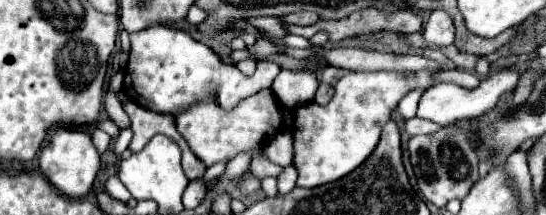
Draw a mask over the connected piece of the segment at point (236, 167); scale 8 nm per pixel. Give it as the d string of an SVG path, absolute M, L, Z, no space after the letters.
M241 153L241 155L237 155L235 159L231 159L231 161L227 163L225 173L223 173L223 175L216 180L213 180L211 184L223 181L223 179L233 179L233 177L239 177L239 175L241 175L241 173L247 169L249 159L251 159L251 155L249 155L249 153Z

